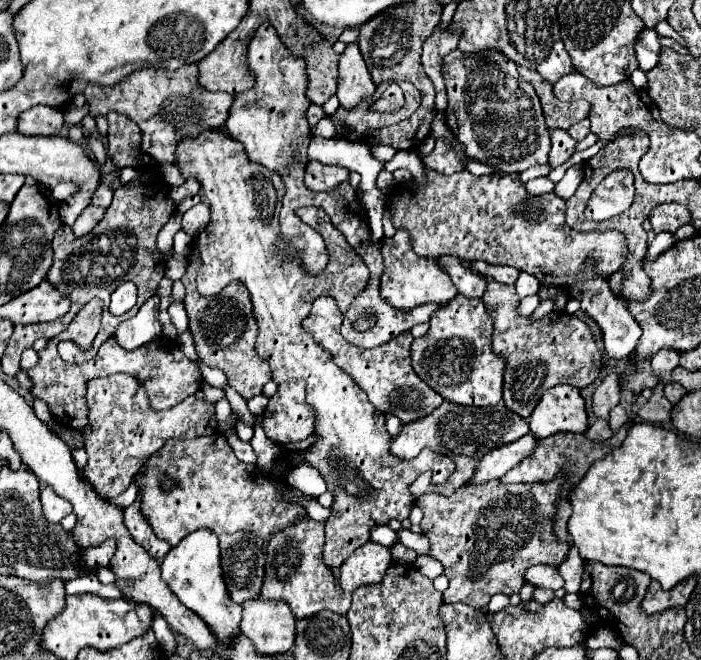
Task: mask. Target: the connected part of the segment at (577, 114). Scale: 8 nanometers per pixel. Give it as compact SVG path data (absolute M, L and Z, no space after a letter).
M519 68L519 74L533 84L533 88L537 90L541 104L543 104L543 114L547 120L549 128L561 128L567 130L569 126L573 126L575 122L583 120L589 116L589 104L585 100L573 100L573 102L561 102L553 96L553 86L543 80L537 72L529 70L529 68Z

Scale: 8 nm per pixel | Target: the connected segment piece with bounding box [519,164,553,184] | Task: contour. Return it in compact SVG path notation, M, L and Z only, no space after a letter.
M551 164L533 166L526 171L520 173L519 181L522 184L526 184L529 180L533 178L537 178L539 176L547 176L547 174L551 172L551 170L553 170L553 168L551 168Z

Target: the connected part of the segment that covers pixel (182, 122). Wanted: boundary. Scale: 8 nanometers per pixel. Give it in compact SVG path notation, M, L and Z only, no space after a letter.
M193 64L175 72L141 68L141 72L133 72L133 76L127 76L113 88L89 84L85 88L89 114L99 116L111 110L125 114L127 118L137 122L143 132L143 152L153 156L157 162L175 164L173 152L177 148L177 140L183 140L185 136L197 136L197 132L205 132L205 128L223 128L233 104L233 98L229 94L205 90L199 84L197 76L199 70L197 64Z

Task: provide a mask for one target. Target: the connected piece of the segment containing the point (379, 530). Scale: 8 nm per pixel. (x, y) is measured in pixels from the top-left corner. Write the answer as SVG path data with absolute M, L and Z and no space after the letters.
M375 526L371 530L371 540L377 544L383 544L383 546L393 546L399 538L397 538L397 532L391 530L389 526Z

